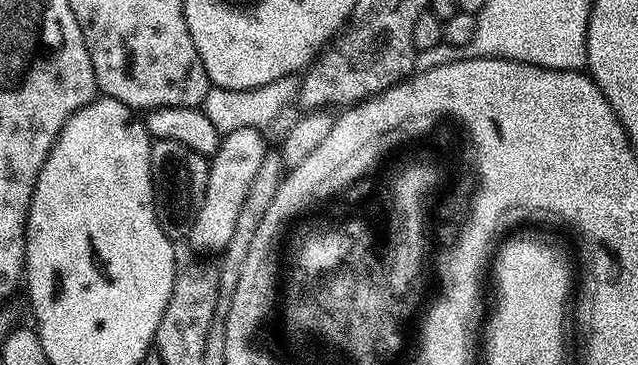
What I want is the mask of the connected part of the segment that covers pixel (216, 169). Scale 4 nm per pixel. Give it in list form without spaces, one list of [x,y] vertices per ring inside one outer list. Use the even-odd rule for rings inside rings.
[[[241,128],[237,132],[222,135],[217,152],[209,159],[207,171],[209,180],[205,188],[205,200],[201,204],[201,212],[197,212],[197,220],[193,220],[193,228],[187,233],[186,241],[199,256],[219,256],[233,237],[237,216],[241,212],[241,204],[249,192],[249,183],[253,181],[257,168],[261,168],[261,160],[269,153],[269,146],[264,135],[253,128]]]

